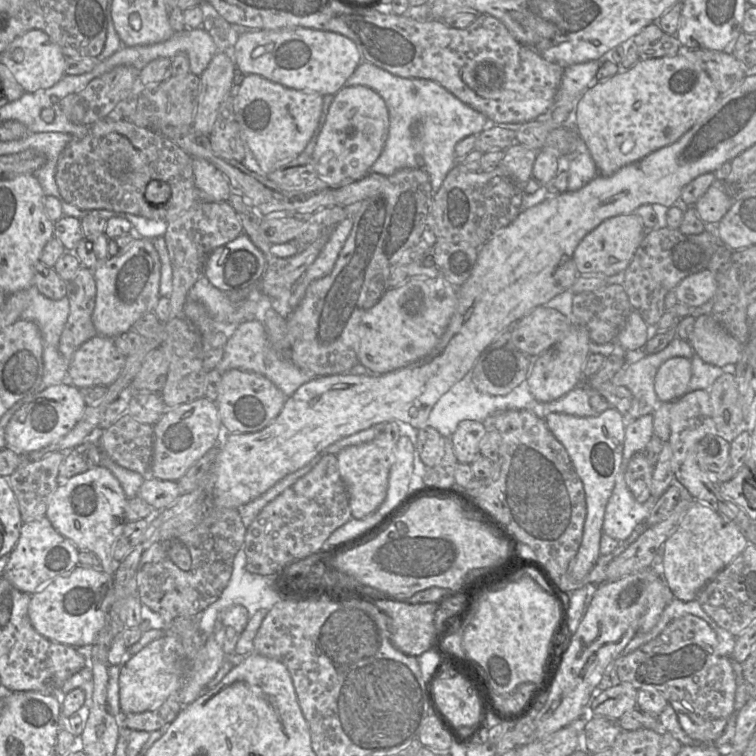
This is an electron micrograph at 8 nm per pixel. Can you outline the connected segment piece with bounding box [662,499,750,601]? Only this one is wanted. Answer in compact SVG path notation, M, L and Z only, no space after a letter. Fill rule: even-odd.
M694 499L677 529L663 544L662 579L677 599L696 600L703 587L749 544L734 522L724 520L711 507Z

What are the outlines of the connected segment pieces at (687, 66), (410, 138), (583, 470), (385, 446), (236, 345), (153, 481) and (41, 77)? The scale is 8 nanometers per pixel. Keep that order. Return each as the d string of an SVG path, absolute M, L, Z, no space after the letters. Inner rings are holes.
M682 56L639 59L630 69L591 83L575 105L574 128L594 160L598 174L610 176L620 168L676 142L709 112L719 97L720 93L708 74Z
M362 61L345 83L345 86L356 85L367 86L377 92L385 101L389 113L388 136L369 173L389 176L407 168L404 164L406 157L421 157L433 194L439 190L446 175L458 161L455 156L456 144L470 135L479 134L490 124L483 113L465 104L433 80L396 76Z
M608 408L597 416L586 417L550 412L544 420L549 430L565 447L584 487L586 518L583 536L576 556L569 563L569 574L576 580L582 580L601 556L599 544L603 533L604 513L621 469L627 422L615 408Z
M388 422L374 440L346 447L336 455L340 476L349 494L353 518L367 517L383 503L387 493L390 469L394 462L395 447L400 437L398 423Z
M258 320L244 321L230 329L230 336L224 345L224 355L216 368L220 373L231 369L240 369L261 374L272 381L287 397L316 375L298 368L292 361L281 356L272 346L263 322Z
M149 476L145 477L137 496L158 510L173 505L181 493L177 481L160 480Z
M34 29L15 38L2 52L1 63L12 73L26 93L48 89L58 83L65 75L66 56L60 47L42 30Z

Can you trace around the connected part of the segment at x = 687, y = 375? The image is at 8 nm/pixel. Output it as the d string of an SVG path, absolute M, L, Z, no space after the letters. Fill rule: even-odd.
M684 357L666 360L657 370L654 389L660 401L672 402L687 393L692 375L691 361Z

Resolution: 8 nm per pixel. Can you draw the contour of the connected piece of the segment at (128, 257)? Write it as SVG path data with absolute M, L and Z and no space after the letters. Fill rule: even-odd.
M136 237L124 254L109 257L94 269L96 301L92 322L98 334L114 338L129 331L140 317L154 310L160 298L160 269L160 258L152 241L141 237Z

